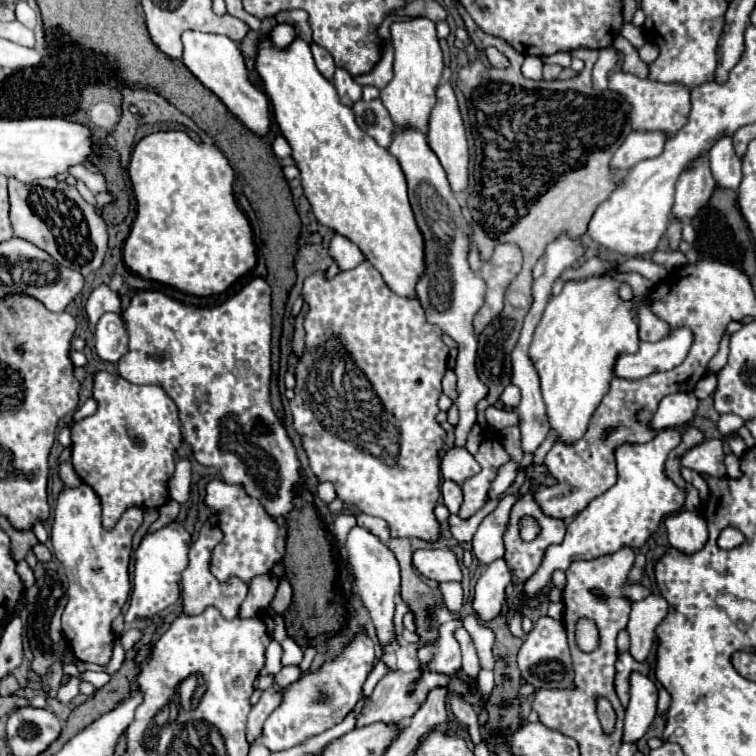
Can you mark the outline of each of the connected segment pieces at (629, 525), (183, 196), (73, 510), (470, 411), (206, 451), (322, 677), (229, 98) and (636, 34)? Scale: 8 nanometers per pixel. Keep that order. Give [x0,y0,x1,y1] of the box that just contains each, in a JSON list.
[[523,430,685,608],[123,130,255,296],[51,484,143,664],[389,126,487,446],[119,278,301,518],[261,634,373,752],[181,30,271,136],[621,22,645,48]]

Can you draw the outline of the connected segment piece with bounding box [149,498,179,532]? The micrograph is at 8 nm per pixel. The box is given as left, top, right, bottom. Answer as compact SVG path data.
M169 498L169 500L159 508L159 518L151 524L149 532L159 530L159 528L163 528L165 524L171 524L171 522L177 518L177 514L179 514L179 504L177 504L173 498Z

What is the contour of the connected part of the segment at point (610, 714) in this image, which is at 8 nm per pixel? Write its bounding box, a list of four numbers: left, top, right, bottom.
[597,700,615,734]

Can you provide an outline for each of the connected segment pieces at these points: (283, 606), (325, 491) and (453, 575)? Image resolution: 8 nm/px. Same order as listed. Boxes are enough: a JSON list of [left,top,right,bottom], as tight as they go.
[[271,566,293,614],[317,482,337,502],[413,550,461,582]]

